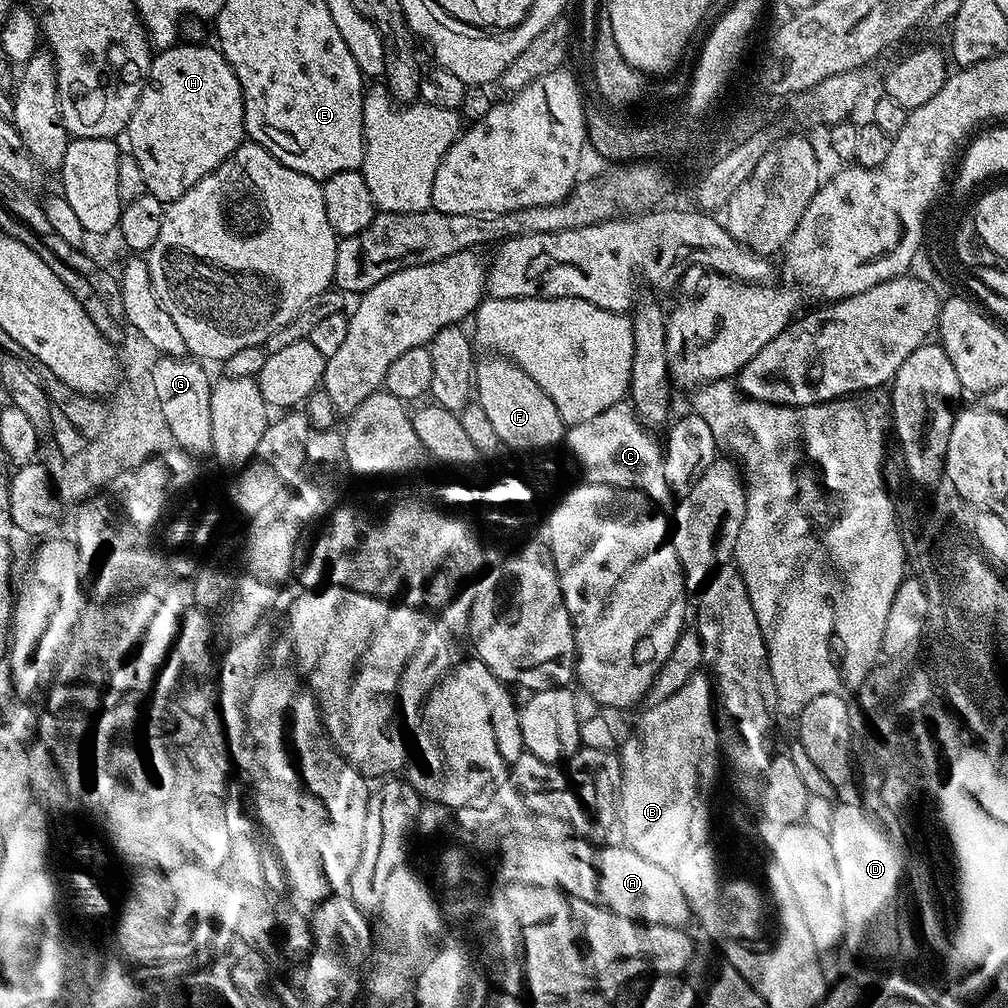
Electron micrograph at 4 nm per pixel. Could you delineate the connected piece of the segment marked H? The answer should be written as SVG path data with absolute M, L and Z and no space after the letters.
M177 42L171 48L157 51L152 57L148 81L134 106L134 114L126 129L130 154L142 169L145 193L165 202L182 198L206 174L210 174L236 147L245 143L242 86L219 47L207 48L200 42Z

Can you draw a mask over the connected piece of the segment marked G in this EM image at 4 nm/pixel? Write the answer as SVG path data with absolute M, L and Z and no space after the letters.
M160 356L154 366L155 389L162 414L166 414L166 426L170 426L175 447L197 458L207 457L212 451L210 438L210 394L213 381L208 380L205 365L196 358L184 356Z

